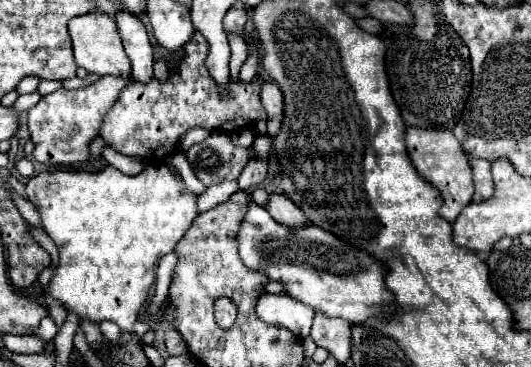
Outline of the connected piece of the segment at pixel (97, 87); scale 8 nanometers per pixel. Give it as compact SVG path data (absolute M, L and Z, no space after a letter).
M101 77L85 89L59 89L29 109L29 133L35 143L33 157L45 165L73 165L89 159L89 143L99 135L105 113L117 103L123 87L133 83L133 77Z

